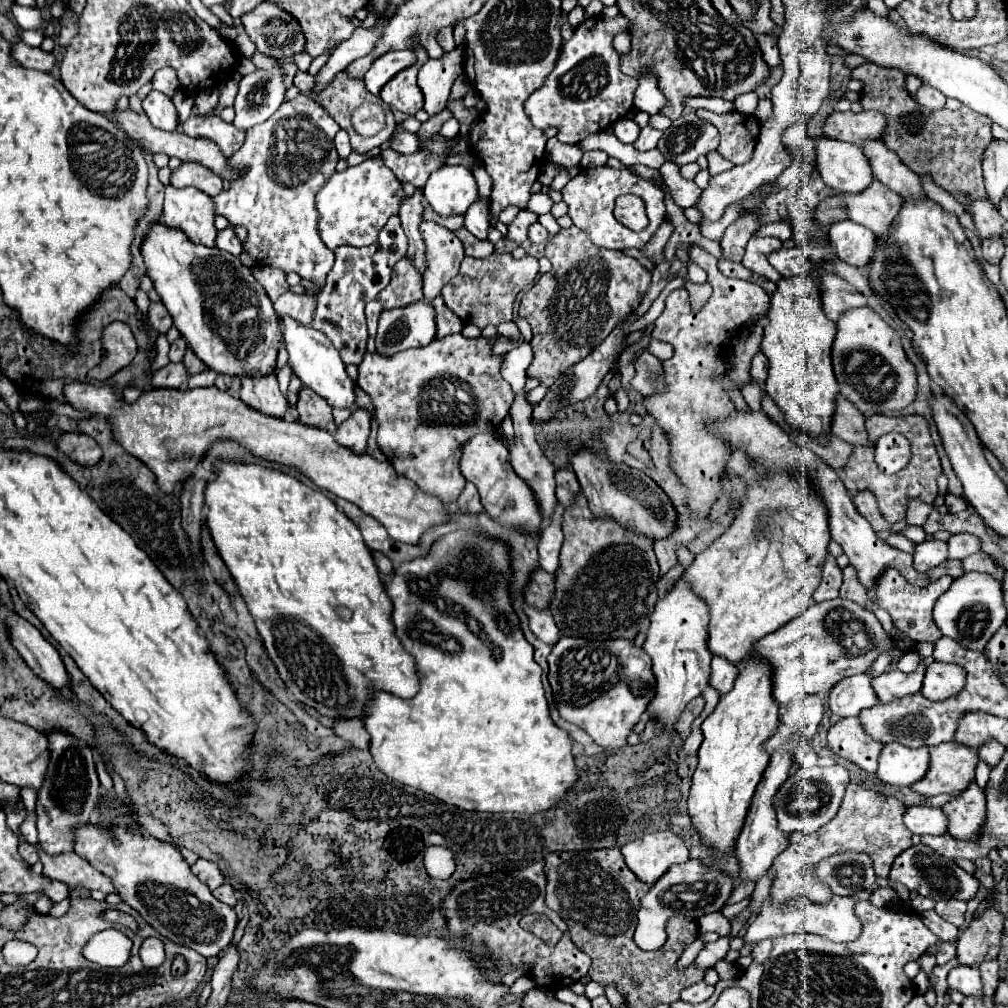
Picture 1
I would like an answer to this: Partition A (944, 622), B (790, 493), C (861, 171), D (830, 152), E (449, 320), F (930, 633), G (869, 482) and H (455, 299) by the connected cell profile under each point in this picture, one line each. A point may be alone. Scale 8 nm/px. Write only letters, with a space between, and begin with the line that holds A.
A
B
C D
E
F
G
H

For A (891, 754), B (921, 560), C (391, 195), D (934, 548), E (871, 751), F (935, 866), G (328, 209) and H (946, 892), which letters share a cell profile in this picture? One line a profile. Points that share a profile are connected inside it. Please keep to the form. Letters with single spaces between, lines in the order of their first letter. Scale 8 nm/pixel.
A
B D
C G
E
F H

